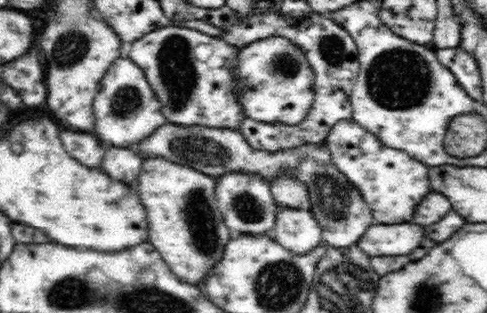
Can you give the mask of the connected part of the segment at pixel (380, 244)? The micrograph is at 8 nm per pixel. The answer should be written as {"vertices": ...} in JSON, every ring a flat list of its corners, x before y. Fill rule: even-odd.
{"vertices":[[376,224,358,246,368,256,404,256,416,250,424,236,425,227,419,224]]}

